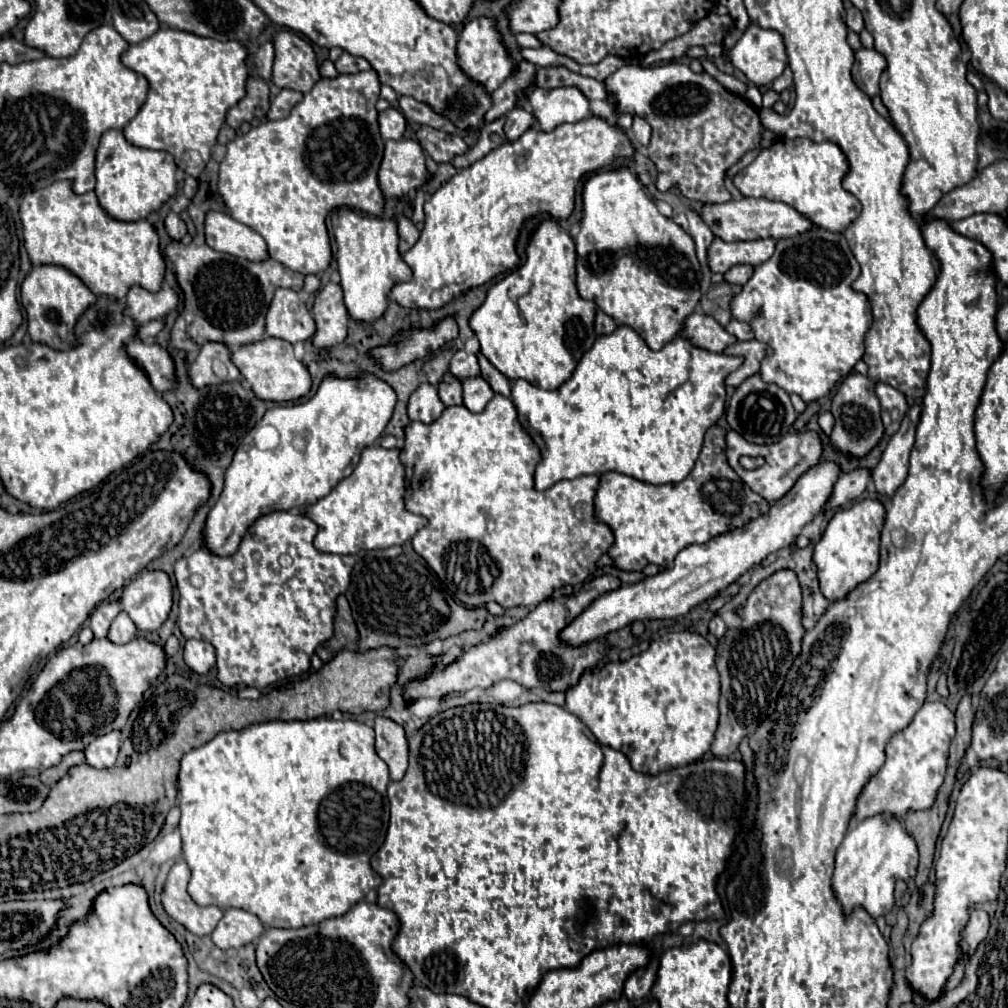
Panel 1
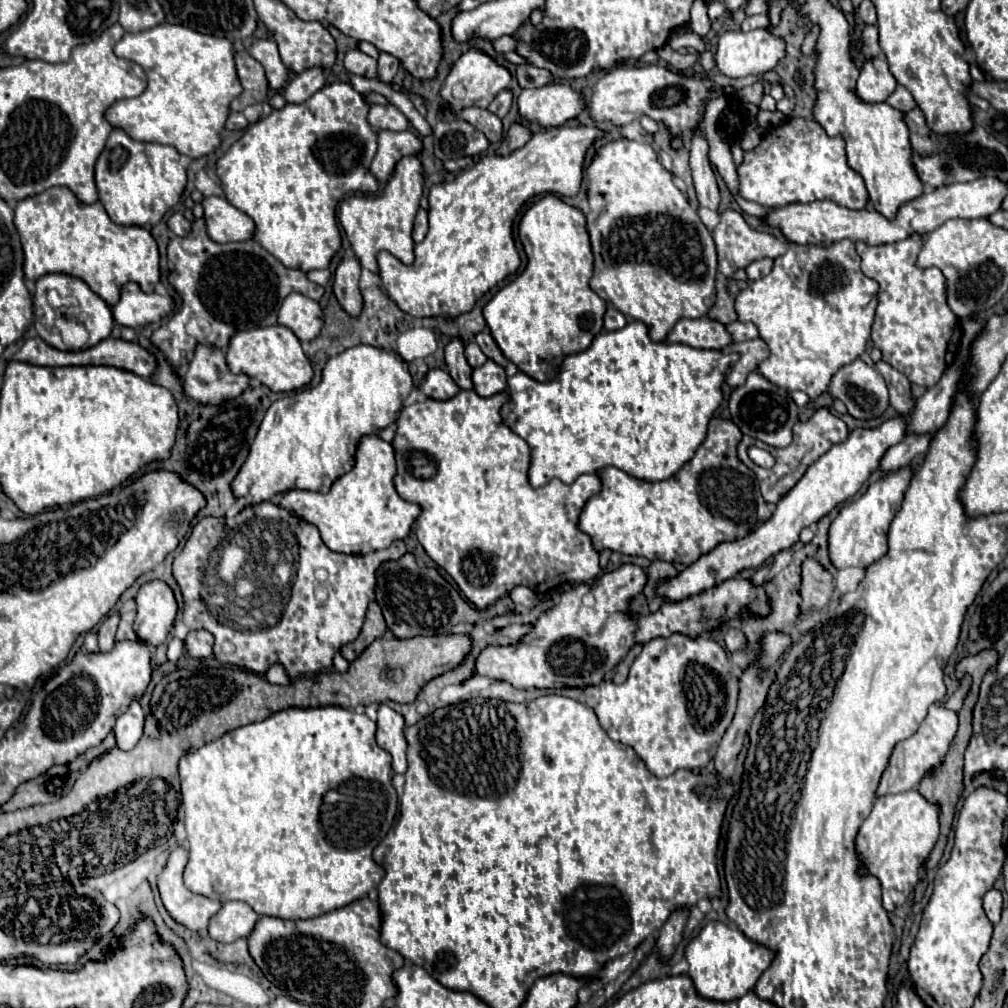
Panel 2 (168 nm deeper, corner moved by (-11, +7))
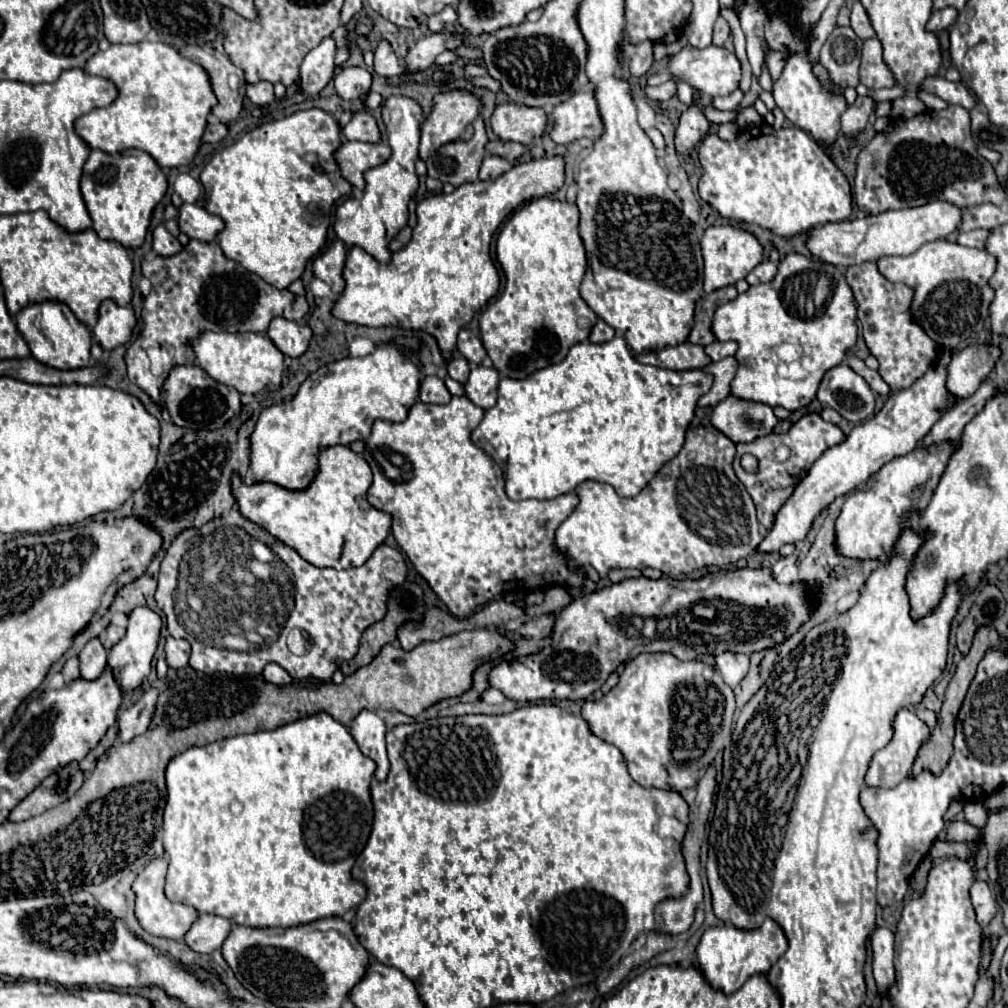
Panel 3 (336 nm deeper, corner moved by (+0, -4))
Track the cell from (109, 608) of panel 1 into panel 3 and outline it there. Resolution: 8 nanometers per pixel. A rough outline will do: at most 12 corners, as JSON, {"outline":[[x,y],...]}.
{"outline":[[91,639],[79,653],[81,679],[93,681],[107,667],[107,651]]}

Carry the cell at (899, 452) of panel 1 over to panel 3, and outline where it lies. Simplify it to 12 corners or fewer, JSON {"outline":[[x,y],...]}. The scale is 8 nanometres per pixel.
{"outline":[[973,345],[953,353],[947,389],[971,397],[993,371],[999,349]]}

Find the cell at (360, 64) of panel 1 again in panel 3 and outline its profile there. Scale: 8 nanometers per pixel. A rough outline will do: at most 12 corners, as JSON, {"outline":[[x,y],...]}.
{"outline":[[345,67],[333,77],[335,91],[345,101],[369,93],[371,73]]}

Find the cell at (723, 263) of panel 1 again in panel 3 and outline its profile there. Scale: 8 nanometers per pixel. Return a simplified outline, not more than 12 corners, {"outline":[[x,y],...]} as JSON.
{"outline":[[727,225],[701,237],[705,293],[745,279],[763,259],[755,235]]}

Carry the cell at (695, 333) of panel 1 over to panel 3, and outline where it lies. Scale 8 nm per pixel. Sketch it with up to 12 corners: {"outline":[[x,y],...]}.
{"outline":[[681,343],[643,353],[639,363],[689,371],[711,363],[701,345]]}

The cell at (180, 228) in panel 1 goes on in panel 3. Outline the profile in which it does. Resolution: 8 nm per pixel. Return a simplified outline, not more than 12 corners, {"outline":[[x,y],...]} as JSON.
{"outline":[[157,225],[153,231],[153,251],[171,257],[181,251],[181,243]]}

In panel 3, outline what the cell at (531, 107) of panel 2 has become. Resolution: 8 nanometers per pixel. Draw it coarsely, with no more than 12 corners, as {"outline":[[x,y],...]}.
{"outline":[[515,103],[497,105],[491,129],[501,141],[535,143],[547,113]]}

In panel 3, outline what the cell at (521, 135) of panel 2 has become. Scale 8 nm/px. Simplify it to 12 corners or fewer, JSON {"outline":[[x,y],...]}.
{"outline":[[487,155],[479,169],[481,181],[493,181],[509,171],[511,163]]}

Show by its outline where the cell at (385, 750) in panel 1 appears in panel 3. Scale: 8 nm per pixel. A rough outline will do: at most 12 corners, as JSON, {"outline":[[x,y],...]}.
{"outline":[[363,709],[349,733],[361,753],[377,763],[373,777],[385,781],[389,759],[385,727],[377,713]]}

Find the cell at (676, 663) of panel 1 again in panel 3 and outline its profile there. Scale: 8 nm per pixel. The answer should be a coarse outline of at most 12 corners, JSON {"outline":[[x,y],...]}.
{"outline":[[641,653],[581,715],[639,785],[697,785],[731,733],[703,661]]}

